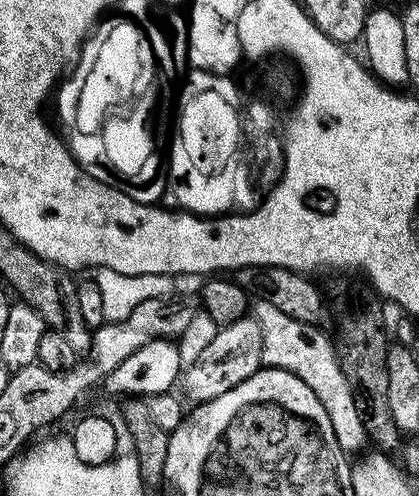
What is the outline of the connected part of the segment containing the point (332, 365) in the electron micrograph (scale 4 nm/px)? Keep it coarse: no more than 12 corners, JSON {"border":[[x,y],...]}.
{"border":[[254,309],[261,366],[292,373],[326,407],[345,455],[366,436],[338,349],[315,325]]}

